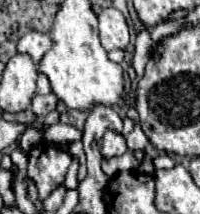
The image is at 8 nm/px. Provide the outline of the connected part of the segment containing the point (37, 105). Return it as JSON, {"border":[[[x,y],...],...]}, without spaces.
{"border":[[[49,93],[49,95],[35,95],[33,103],[31,103],[31,111],[41,119],[47,113],[51,113],[55,109],[55,105],[57,105],[57,97],[53,93]]]}

